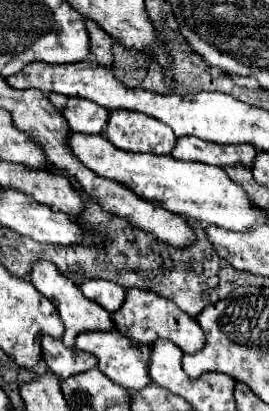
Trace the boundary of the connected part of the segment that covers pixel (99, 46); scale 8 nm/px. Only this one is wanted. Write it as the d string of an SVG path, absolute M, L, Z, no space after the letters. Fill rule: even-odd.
M86 19L86 29L90 35L90 53L94 55L94 59L104 65L110 67L112 65L112 37L100 29L92 19Z

